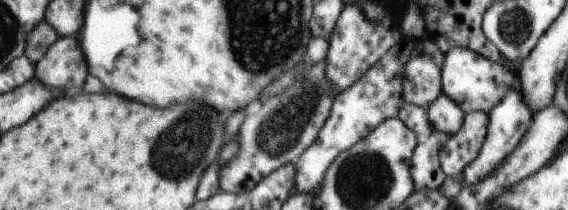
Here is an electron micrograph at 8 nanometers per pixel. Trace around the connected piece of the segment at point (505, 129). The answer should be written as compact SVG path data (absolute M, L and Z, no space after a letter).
M513 89L510 90L510 92L500 100L500 104L496 104L486 116L488 116L486 138L484 138L484 144L482 144L482 148L480 148L478 158L472 160L470 164L466 164L464 170L462 170L461 179L463 187L484 180L486 176L492 174L492 170L494 170L496 166L500 166L500 164L504 162L504 158L520 144L522 136L526 135L528 128L532 125L533 113L532 110L528 110L524 98L521 98L521 92Z

